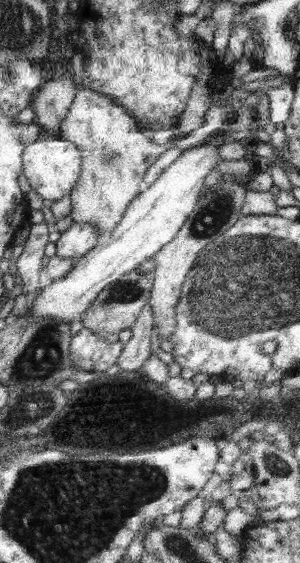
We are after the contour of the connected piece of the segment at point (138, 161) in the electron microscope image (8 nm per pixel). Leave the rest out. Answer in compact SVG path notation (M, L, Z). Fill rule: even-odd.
M82 86L77 90L71 111L61 124L61 134L61 137L72 141L82 151L82 165L84 166L79 182L73 188L73 211L70 216L74 222L95 224L97 233L103 238L109 236L109 233L119 226L133 200L137 199L137 196L144 190L143 177L145 177L147 169L157 161L157 157L161 153L175 147L176 142L185 136L177 135L171 141L163 144L153 143L151 135L143 129L140 121L133 117L133 114L130 114L125 106L118 103L114 97Z

